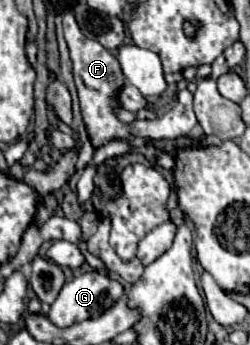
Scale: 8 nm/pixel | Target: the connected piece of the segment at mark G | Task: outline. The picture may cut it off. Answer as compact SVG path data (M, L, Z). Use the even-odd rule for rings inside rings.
M96 270L82 272L64 284L58 298L54 300L54 304L48 310L48 318L58 328L68 328L72 324L78 324L78 322L84 322L90 318L98 318L124 294L124 290L126 290L126 286L116 278L110 278L108 274L102 274Z

